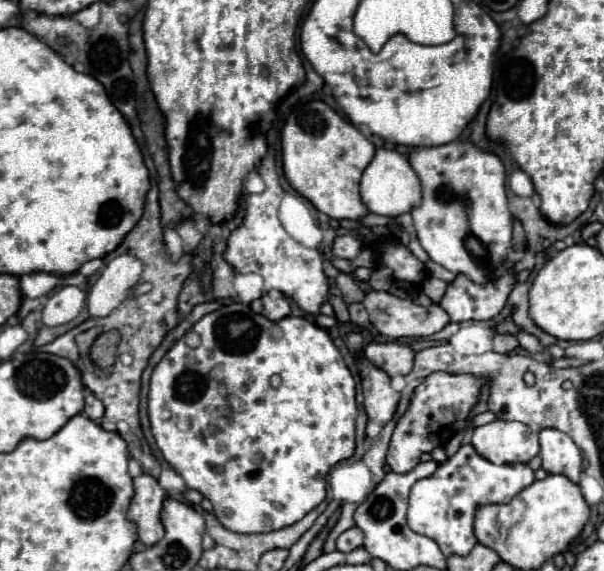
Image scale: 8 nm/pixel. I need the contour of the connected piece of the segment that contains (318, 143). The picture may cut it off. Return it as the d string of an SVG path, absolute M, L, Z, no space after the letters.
M313 100L309 104L305 104L305 110L291 112L281 130L281 154L283 154L285 178L319 212L323 212L335 220L359 220L361 216L369 214L365 204L361 204L361 198L359 198L359 178L361 178L363 170L367 168L367 164L373 160L375 146L353 124L349 124L345 118L341 118L331 106L327 106L321 100Z

